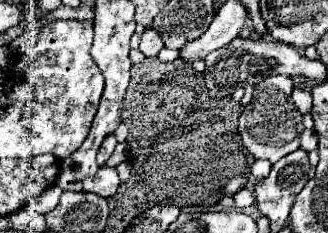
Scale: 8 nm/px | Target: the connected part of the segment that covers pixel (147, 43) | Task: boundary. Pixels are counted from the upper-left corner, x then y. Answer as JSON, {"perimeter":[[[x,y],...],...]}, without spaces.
{"perimeter":[[[147,28],[146,31],[141,35],[139,50],[146,57],[156,57],[161,48],[163,48],[163,40],[161,40],[159,32],[153,28]]]}

